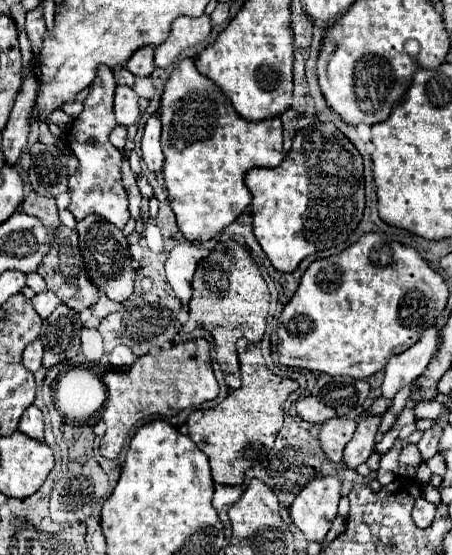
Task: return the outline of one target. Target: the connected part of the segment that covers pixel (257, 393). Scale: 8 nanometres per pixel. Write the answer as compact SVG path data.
M246 339L238 341L238 359L240 359L242 387L230 391L228 397L220 405L216 405L214 409L202 411L202 417L200 417L200 409L192 411L190 417L188 417L188 435L194 439L198 449L204 451L206 457L210 459L210 469L212 469L214 483L222 483L222 485L242 485L246 471L254 463L260 463L260 461L264 461L270 455L270 451L274 447L274 439L276 439L276 435L278 435L278 431L282 427L284 401L288 399L288 395L292 395L298 389L298 383L294 379L280 379L280 377L276 377L266 367L258 345L254 345L254 343L246 341Z

